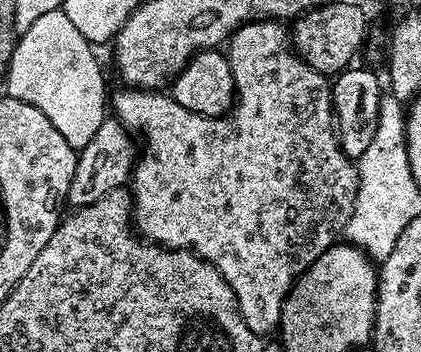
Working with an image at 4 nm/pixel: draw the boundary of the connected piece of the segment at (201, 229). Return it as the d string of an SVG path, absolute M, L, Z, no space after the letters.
M263 20L260 22L248 22L244 26L239 26L233 33L230 41L226 46L226 53L228 56L228 63L232 69L232 79L236 85L234 91L234 105L230 111L230 116L222 118L211 118L210 116L202 116L198 112L190 112L186 108L182 108L182 104L178 104L167 93L157 92L155 90L142 90L139 88L120 88L116 95L111 95L110 106L114 111L115 117L119 122L126 127L126 129L133 135L138 136L140 134L139 141L142 143L142 149L139 151L135 167L130 175L130 193L134 203L134 226L138 231L141 239L149 242L155 242L157 246L167 246L170 250L191 250L192 253L199 256L199 258L205 258L214 268L218 268L218 272L222 272L222 276L226 280L226 284L230 284L230 288L234 292L234 296L238 300L238 308L240 309L240 315L242 320L246 320L246 328L250 328L250 332L261 336L268 336L268 333L275 331L280 324L280 317L284 311L284 301L288 299L288 293L292 291L293 286L296 285L297 278L300 275L305 274L308 269L314 264L314 260L318 260L318 256L322 256L322 252L326 252L333 246L333 244L343 235L346 224L350 220L350 216L354 212L354 200L356 199L356 193L358 192L358 184L360 183L360 171L357 163L353 159L347 158L344 154L344 149L340 146L340 135L336 133L336 119L332 116L332 88L329 79L325 75L319 74L317 70L312 68L310 64L306 64L300 59L300 55L296 53L295 49L290 48L289 42L290 34L286 29L285 23L280 20Z

